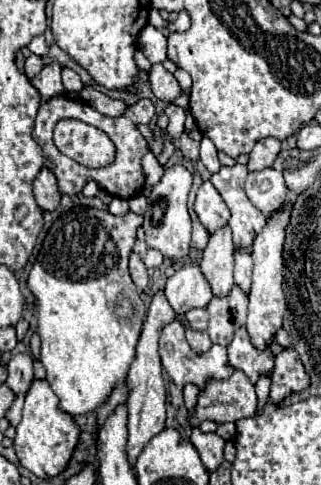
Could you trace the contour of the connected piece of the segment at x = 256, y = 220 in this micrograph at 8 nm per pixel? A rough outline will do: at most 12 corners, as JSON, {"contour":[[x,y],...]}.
{"contour":[[245,164],[211,176],[227,208],[235,246],[251,242],[267,218],[243,190]]}

